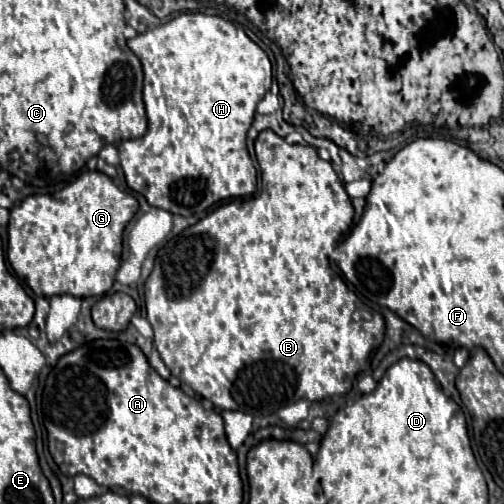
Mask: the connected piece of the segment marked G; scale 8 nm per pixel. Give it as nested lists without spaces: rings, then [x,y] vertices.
[[[85,171],[73,183],[51,195],[29,195],[19,207],[11,209],[11,219],[7,225],[9,245],[7,257],[19,279],[23,279],[35,295],[73,295],[73,297],[93,297],[103,295],[111,289],[115,281],[115,271],[121,261],[121,237],[129,219],[137,213],[137,199],[121,191],[105,173]]]

